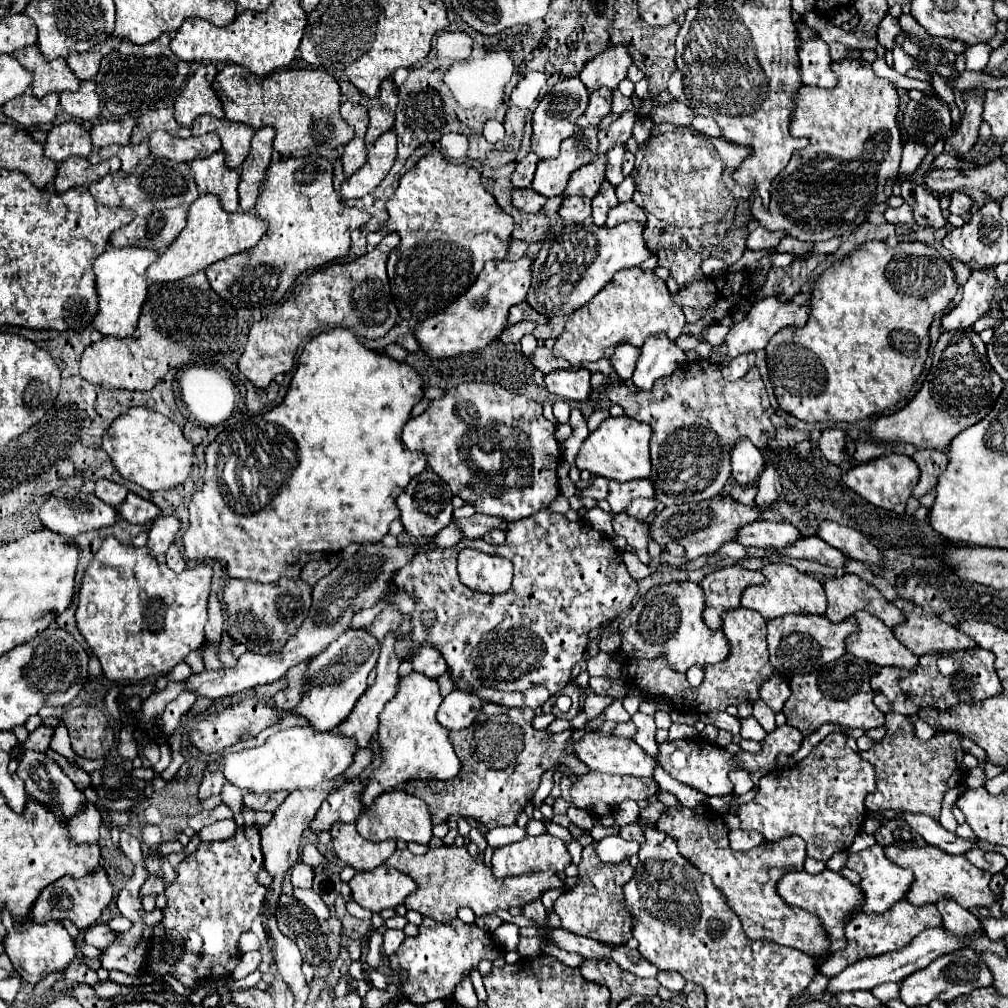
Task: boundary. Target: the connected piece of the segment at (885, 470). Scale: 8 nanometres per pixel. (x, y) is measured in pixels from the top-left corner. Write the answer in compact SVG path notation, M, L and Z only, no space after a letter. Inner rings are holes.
M891 453L891 455L871 459L867 463L859 463L853 469L849 469L843 477L845 477L845 483L849 487L853 487L869 503L883 507L883 509L889 509L889 511L895 511L895 513L903 513L907 499L911 497L911 491L919 481L919 469L909 455Z

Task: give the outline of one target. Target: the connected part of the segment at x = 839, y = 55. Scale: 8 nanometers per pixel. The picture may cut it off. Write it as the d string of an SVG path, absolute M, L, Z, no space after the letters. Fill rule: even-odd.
M833 43L833 45L829 45L829 49L831 49L831 59L833 61L841 61L841 59L845 59L845 57L859 57L859 53L857 51L847 51L841 43Z

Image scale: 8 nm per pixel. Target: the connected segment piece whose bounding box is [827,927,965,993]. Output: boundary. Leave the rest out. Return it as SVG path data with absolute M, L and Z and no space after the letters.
M929 927L925 929L923 933L919 933L905 949L899 949L899 951L893 951L893 953L885 953L885 955L879 955L879 957L871 957L871 959L861 959L853 965L847 965L839 975L835 975L831 981L829 981L829 993L839 993L839 991L855 991L855 989L873 989L875 985L881 985L885 981L903 981L905 977L909 977L911 973L919 971L919 969L925 969L929 965L929 961L935 961L937 957L941 955L947 955L947 953L953 953L957 949L963 949L965 943L959 939L959 937L953 937L953 933L949 933L945 927Z

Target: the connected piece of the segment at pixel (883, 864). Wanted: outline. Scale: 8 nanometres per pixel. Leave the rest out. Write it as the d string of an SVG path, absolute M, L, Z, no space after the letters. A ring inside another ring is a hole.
M875 845L871 849L865 849L861 853L853 853L847 859L847 867L857 871L861 875L861 889L865 895L865 905L861 905L863 913L885 913L893 903L897 903L899 899L905 897L911 881L913 881L913 873L909 869L903 869L899 865L893 865L885 853L881 845Z

